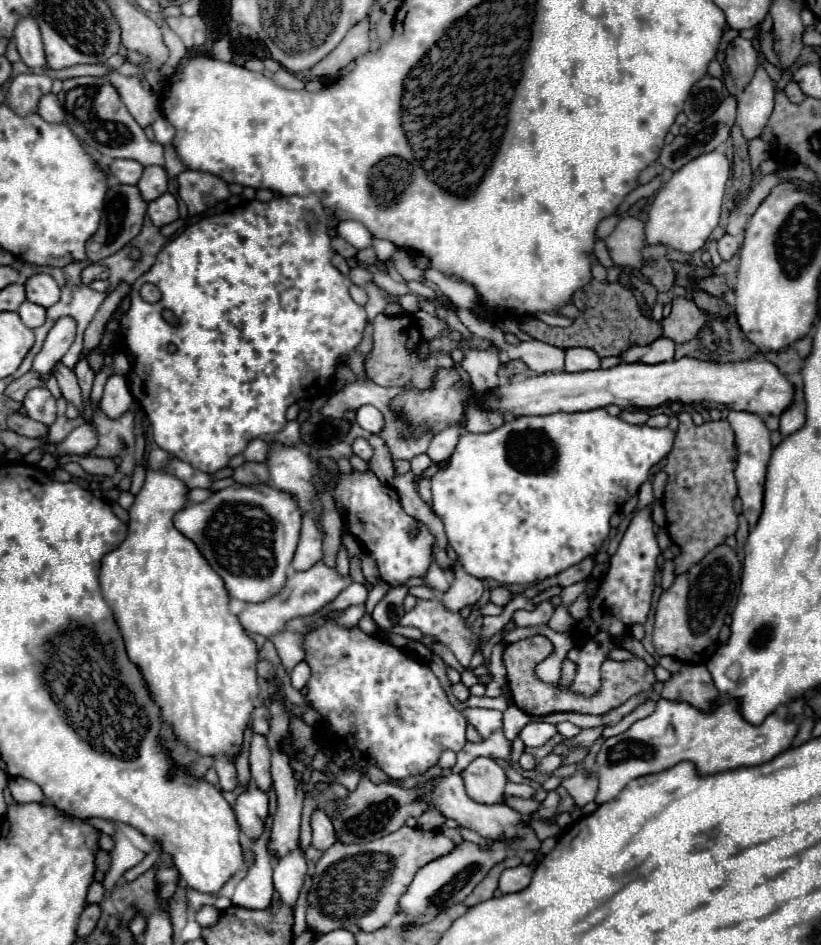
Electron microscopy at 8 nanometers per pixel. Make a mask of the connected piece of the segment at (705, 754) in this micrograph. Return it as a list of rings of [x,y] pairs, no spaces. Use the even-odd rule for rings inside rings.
[[[722,696],[712,712],[702,712],[686,702],[660,698],[650,716],[636,720],[626,732],[604,740],[596,756],[596,776],[600,780],[596,804],[616,798],[630,780],[664,772],[682,760],[694,762],[700,774],[716,774],[740,766],[764,764],[788,750],[796,732],[796,722],[790,718],[784,720],[776,714],[770,714],[762,724],[746,722],[738,710],[738,700],[732,696]],[[664,734],[674,734],[676,744],[664,746]]]

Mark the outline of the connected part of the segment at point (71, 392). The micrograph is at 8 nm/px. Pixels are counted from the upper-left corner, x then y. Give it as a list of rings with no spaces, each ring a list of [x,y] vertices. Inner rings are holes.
[[[58,362],[56,368],[54,368],[54,376],[56,376],[58,384],[60,384],[62,396],[78,408],[80,416],[84,416],[84,398],[82,398],[82,390],[80,390],[80,386],[78,386],[78,382],[76,382],[74,372],[68,370],[62,362]]]

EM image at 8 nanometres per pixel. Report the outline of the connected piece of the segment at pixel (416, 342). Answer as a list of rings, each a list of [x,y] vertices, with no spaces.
[[[384,314],[374,318],[374,334],[372,334],[372,350],[364,362],[364,370],[372,382],[378,386],[402,386],[406,382],[414,382],[418,390],[430,390],[434,384],[434,376],[440,368],[454,368],[454,360],[448,354],[428,356],[426,360],[418,360],[416,348],[422,344],[420,330],[416,318],[412,314],[386,318]]]

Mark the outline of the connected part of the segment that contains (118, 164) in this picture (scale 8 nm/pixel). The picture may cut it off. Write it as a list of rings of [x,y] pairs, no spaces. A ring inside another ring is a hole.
[[[112,160],[108,164],[108,172],[120,182],[120,184],[138,184],[140,174],[144,172],[144,166],[136,160]]]

